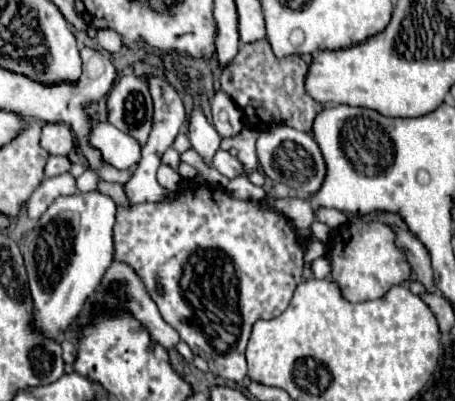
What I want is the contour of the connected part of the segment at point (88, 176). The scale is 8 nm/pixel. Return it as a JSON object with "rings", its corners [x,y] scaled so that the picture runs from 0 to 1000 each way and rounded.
{"rings":[[[187,424],[174,444],[169,444],[169,474],[174,479],[196,479],[213,469],[213,434],[204,424]]]}

